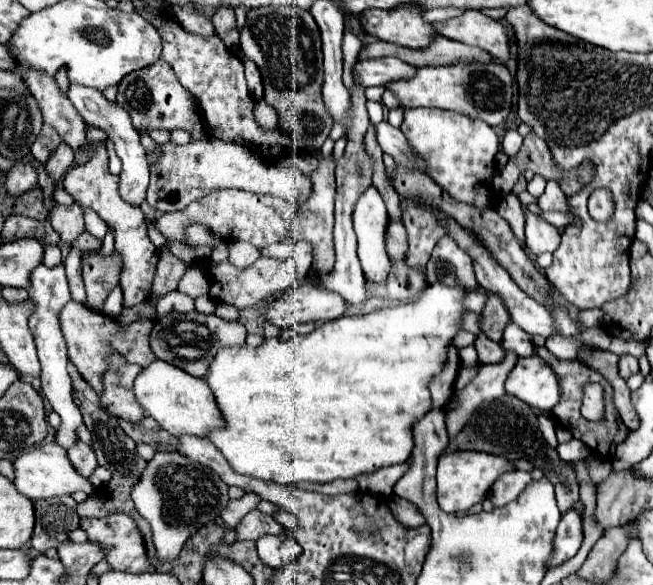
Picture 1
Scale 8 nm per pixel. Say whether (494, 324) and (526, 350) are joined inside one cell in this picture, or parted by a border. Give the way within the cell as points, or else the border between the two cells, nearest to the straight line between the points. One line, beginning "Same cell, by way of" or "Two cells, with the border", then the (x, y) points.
Two cells, with the border (500, 342), (503, 337), (503, 332), (505, 331), (505, 328), (508, 326), (508, 323), (510, 322)

